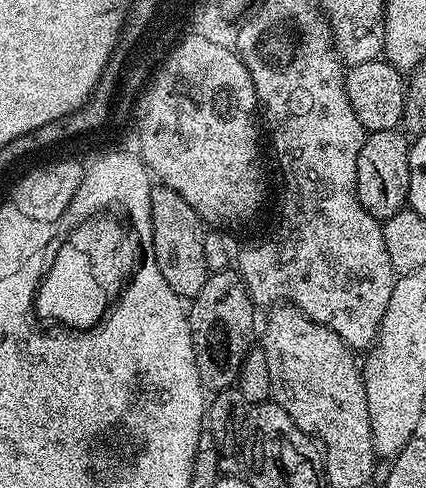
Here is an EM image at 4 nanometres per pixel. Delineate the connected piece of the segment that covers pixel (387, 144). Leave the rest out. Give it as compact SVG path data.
M399 130L373 131L362 145L362 153L358 153L358 181L356 192L358 201L366 209L366 213L381 221L394 217L394 213L405 210L408 202L408 186L410 185L410 161L408 160L409 140Z

